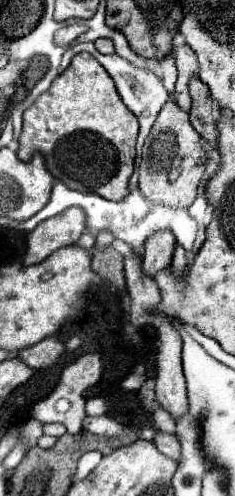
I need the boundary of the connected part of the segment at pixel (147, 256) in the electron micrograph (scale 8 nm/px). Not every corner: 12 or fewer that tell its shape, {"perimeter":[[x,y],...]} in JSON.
{"perimeter":[[168,230],[150,236],[144,274],[170,266],[176,238]]}

